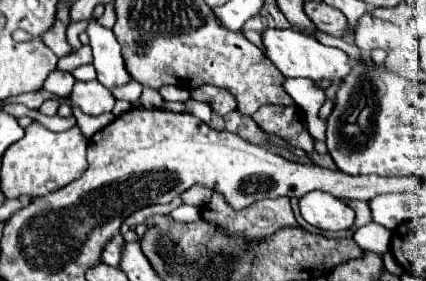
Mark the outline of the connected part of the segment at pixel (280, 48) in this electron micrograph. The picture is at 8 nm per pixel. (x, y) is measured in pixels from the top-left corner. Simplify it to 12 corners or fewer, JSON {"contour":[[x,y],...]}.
{"contour":[[265,29],[285,77],[341,81],[351,61],[297,29]]}

